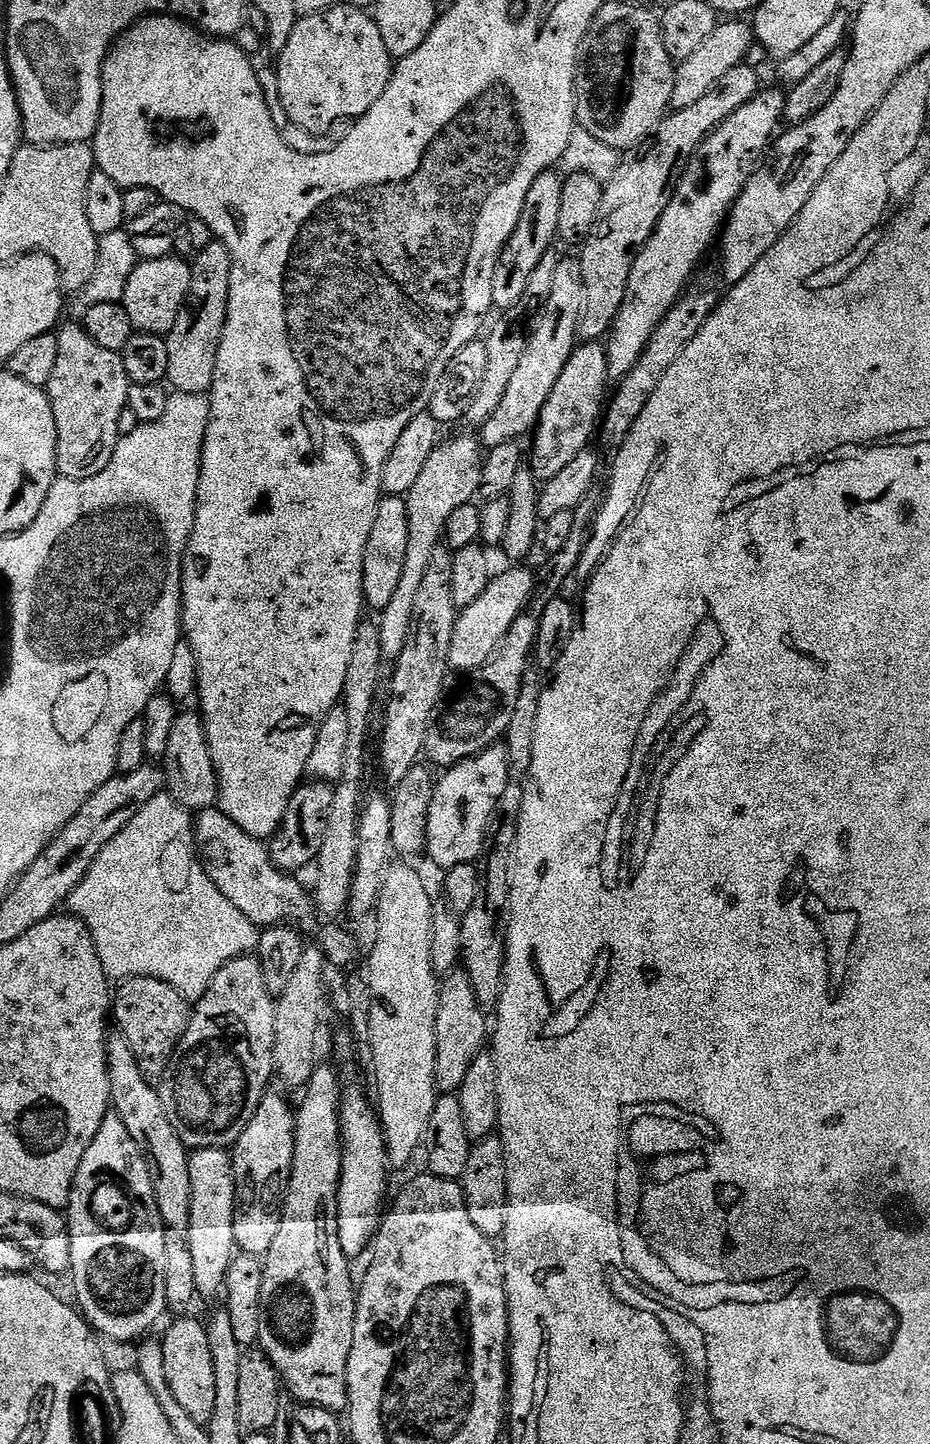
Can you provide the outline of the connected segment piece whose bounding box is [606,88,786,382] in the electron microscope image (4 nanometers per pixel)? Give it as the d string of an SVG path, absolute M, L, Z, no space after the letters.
M776 88L770 89L769 92L767 90L757 92L751 102L734 110L734 114L730 114L730 118L726 118L715 130L709 132L707 140L687 161L688 169L685 170L684 177L682 177L682 172L679 179L675 181L674 191L671 193L658 226L652 232L652 237L645 242L642 251L636 256L634 266L630 270L628 285L624 291L624 301L606 337L609 381L618 382L622 378L626 378L626 374L630 374L630 370L634 370L634 364L638 362L638 358L642 358L642 350L646 350L646 342L650 342L650 334L654 334L658 322L662 322L662 318L666 318L668 311L684 295L693 279L693 277L691 278L692 271L699 266L700 259L708 252L708 247L711 244L713 247L717 243L732 205L748 185L748 179L756 171L770 141L777 135L778 129L781 127L784 120L785 99L785 93L779 92Z

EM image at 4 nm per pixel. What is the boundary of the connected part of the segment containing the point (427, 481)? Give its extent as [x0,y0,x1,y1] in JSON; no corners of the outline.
[379,435,485,661]

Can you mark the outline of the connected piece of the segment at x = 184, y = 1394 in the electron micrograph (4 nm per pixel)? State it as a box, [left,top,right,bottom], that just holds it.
[162,1319,214,1426]

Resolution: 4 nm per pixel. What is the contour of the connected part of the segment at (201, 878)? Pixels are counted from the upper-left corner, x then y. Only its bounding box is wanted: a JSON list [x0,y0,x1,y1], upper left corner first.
[66,794,261,1002]

